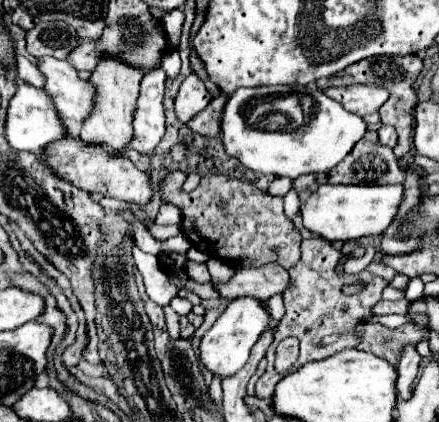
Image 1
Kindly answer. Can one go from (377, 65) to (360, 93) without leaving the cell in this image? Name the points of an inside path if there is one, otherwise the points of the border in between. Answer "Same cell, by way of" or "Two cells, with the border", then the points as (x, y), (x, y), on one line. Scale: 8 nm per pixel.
Two cells, with the border (323, 89), (327, 89), (328, 87), (347, 87), (355, 84), (370, 84), (385, 87), (389, 91), (390, 96)

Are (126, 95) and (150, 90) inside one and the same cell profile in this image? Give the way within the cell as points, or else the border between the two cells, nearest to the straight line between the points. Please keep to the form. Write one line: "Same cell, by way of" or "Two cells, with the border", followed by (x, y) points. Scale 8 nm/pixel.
Two cells, with the border (130, 148), (133, 135), (132, 121), (134, 120), (134, 115), (136, 112), (136, 101), (139, 99), (141, 80), (143, 79), (143, 76), (146, 73)

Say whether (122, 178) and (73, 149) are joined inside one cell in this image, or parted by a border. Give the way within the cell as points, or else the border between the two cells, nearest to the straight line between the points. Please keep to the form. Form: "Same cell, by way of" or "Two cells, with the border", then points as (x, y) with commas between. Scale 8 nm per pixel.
Same cell, by way of (85, 168)

